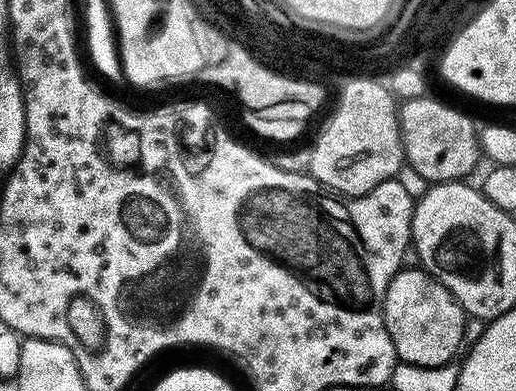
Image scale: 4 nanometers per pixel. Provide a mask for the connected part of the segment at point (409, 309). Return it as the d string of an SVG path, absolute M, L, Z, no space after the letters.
M401 268L383 297L383 323L399 362L409 366L445 366L463 342L465 315L457 300L422 268Z

